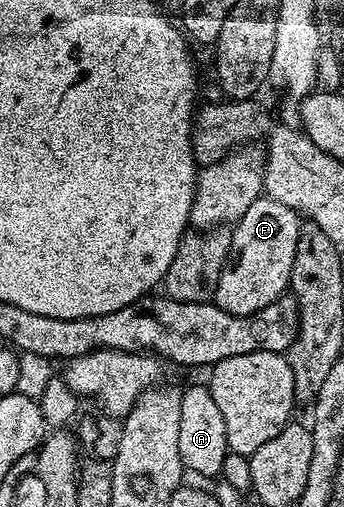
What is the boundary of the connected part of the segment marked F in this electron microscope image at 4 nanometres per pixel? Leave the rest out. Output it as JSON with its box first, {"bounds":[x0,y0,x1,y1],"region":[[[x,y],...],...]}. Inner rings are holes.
{"bounds":[216,198,302,316],"region":[[[268,198],[251,202],[247,214],[243,214],[233,228],[229,257],[223,266],[223,274],[219,274],[216,304],[227,310],[227,314],[246,316],[255,314],[255,310],[263,310],[263,306],[271,306],[271,302],[286,295],[302,223],[298,209],[283,206],[283,202]]]}

